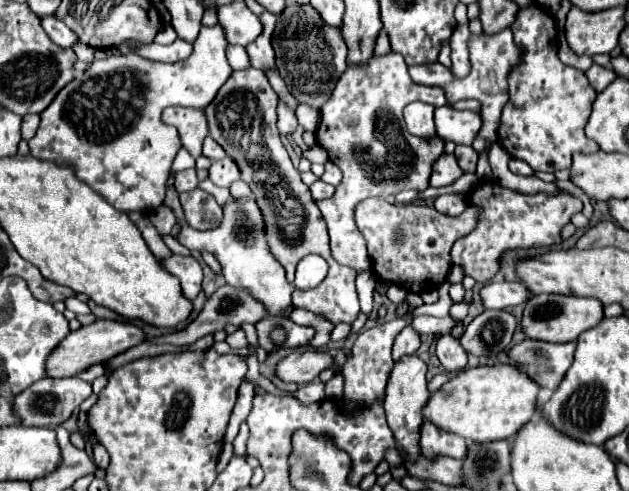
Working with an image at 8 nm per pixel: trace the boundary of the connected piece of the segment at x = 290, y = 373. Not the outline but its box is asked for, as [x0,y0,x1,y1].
[276,349,334,383]

